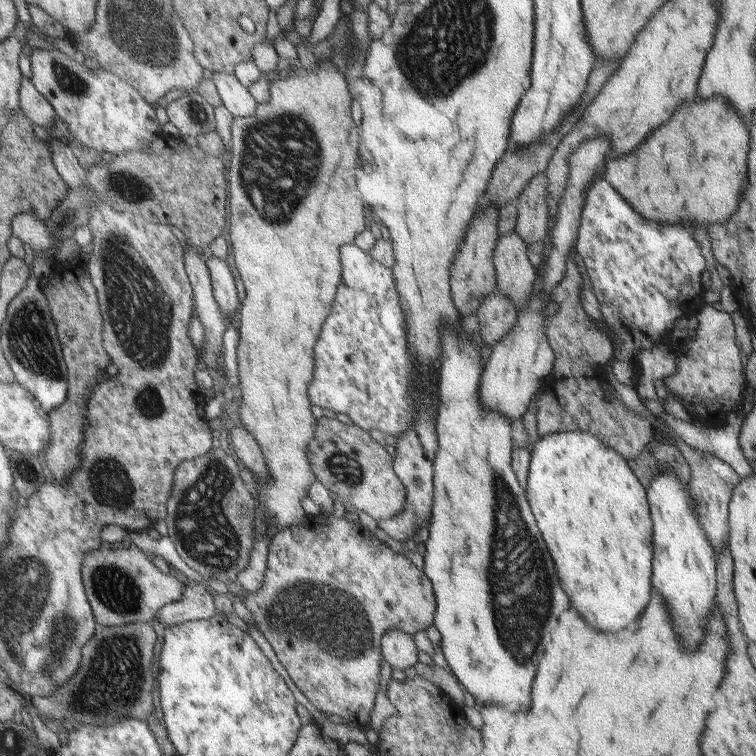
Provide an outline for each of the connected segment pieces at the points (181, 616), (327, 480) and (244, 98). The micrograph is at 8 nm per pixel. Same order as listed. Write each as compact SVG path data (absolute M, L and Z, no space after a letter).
M188 581L185 595L165 605L158 618L165 626L178 625L189 621L202 621L218 616L214 590L209 585Z
M320 418L320 427L316 429L315 438L307 449L307 460L315 480L332 496L341 497L373 520L390 519L401 512L406 492L403 492L403 484L397 474L391 470L391 456L358 425Z
M215 73L213 78L224 106L233 117L253 116L257 103L236 74Z

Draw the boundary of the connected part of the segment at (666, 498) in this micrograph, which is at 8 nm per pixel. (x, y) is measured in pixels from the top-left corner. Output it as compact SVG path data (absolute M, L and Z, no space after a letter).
M657 474L647 490L647 500L655 526L655 592L663 592L663 600L671 604L671 620L683 636L683 648L693 652L699 648L703 626L715 608L716 556L697 524L686 485L682 486L674 474Z

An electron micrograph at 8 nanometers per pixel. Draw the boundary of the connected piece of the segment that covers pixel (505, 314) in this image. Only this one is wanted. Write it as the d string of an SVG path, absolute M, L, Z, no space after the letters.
M495 290L478 306L476 312L479 336L483 342L493 348L506 337L516 323L516 310L510 299Z

